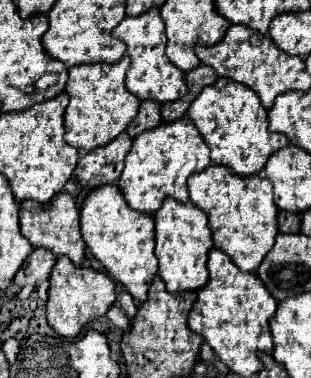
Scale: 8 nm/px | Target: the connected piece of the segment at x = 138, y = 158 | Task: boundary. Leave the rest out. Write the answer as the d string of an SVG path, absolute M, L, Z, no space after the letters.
M185 115L173 123L161 123L155 129L143 131L133 139L133 147L125 157L125 169L117 185L133 211L155 215L167 197L173 197L179 203L187 203L189 175L207 169L209 163L209 147L203 143L203 137L199 131L195 131L195 125Z

